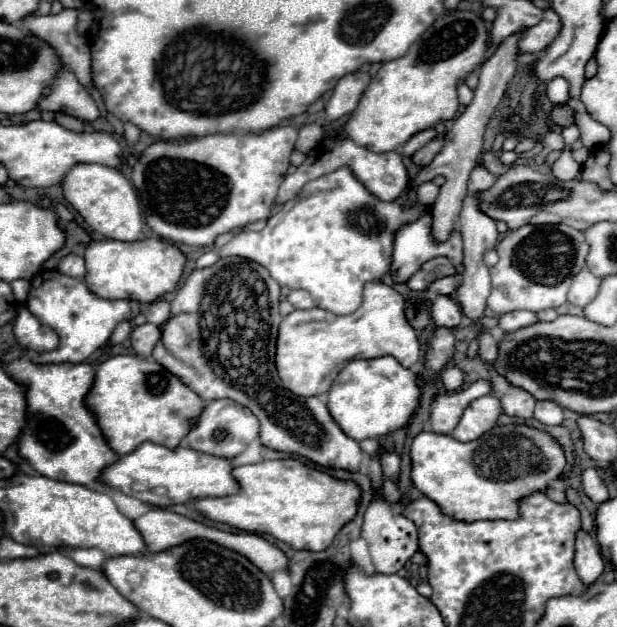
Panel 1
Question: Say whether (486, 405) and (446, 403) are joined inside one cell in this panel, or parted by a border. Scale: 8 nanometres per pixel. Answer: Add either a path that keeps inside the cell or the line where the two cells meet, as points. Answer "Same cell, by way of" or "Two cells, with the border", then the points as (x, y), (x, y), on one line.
Two cells, with the border (451, 434), (461, 421), (464, 411), (469, 407), (469, 404), (472, 404), (481, 396), (492, 393)

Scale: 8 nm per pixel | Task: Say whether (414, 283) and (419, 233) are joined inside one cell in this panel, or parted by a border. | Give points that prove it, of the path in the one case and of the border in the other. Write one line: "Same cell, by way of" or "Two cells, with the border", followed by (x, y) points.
Two cells, with the border (406, 284), (411, 279), (411, 276), (423, 267), (427, 260), (439, 256), (447, 257), (453, 261), (457, 269), (457, 275)

